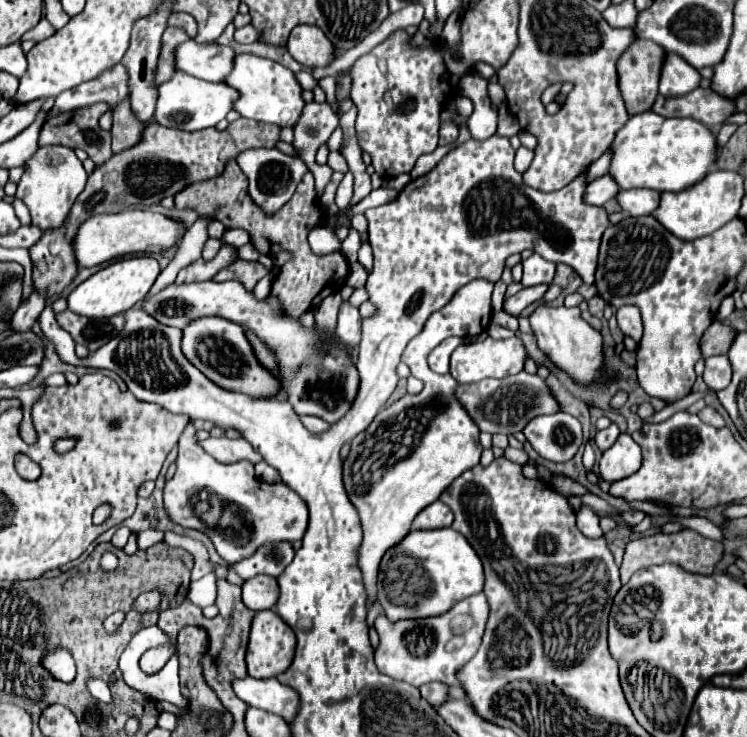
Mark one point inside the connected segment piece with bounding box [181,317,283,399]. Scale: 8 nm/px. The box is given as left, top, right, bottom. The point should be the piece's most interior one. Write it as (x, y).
(221, 350)

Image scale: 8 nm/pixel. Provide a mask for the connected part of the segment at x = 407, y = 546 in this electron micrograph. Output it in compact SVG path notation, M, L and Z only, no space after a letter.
M451 527L411 531L381 559L377 575L377 601L383 605L389 621L433 617L447 613L457 601L481 593L483 585L485 573L481 559L461 533Z

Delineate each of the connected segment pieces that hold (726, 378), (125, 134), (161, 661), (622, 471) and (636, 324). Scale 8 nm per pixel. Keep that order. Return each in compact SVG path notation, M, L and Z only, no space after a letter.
M717 355L705 359L705 373L703 379L709 389L721 391L731 383L731 363L727 355Z
M121 103L117 107L113 107L113 153L121 153L129 147L133 147L133 143L137 143L137 139L141 139L141 131L145 131L145 123L137 123L129 103Z
M155 647L149 649L143 657L141 657L141 669L145 673L157 673L171 657L171 647Z
M621 433L613 447L603 451L599 461L599 475L605 481L619 481L633 475L641 467L641 447L631 439L631 435Z
M621 307L617 311L617 323L623 335L629 335L631 339L639 341L643 335L643 325L641 325L641 313L637 307Z

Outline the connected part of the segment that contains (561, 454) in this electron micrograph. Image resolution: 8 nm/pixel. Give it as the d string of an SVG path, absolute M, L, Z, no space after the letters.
M563 411L531 419L523 433L543 459L555 463L573 459L577 449L583 445L579 419Z

